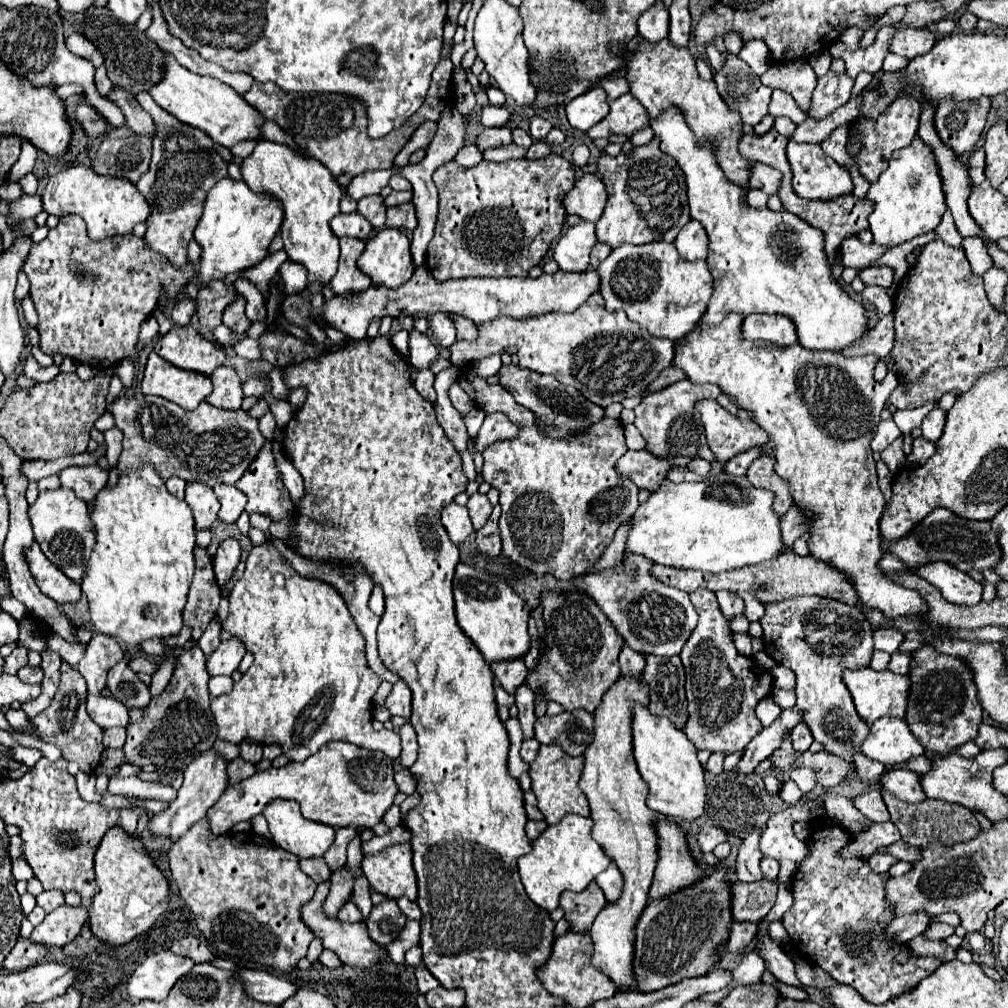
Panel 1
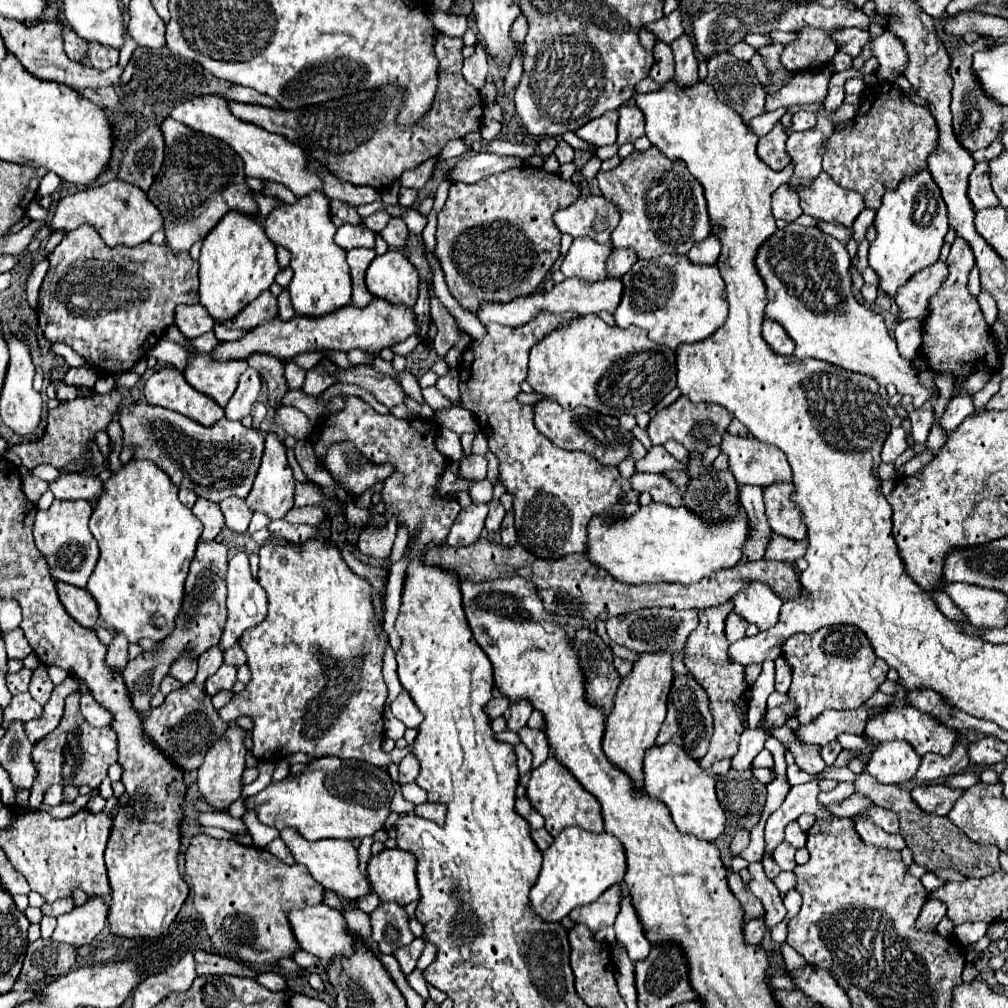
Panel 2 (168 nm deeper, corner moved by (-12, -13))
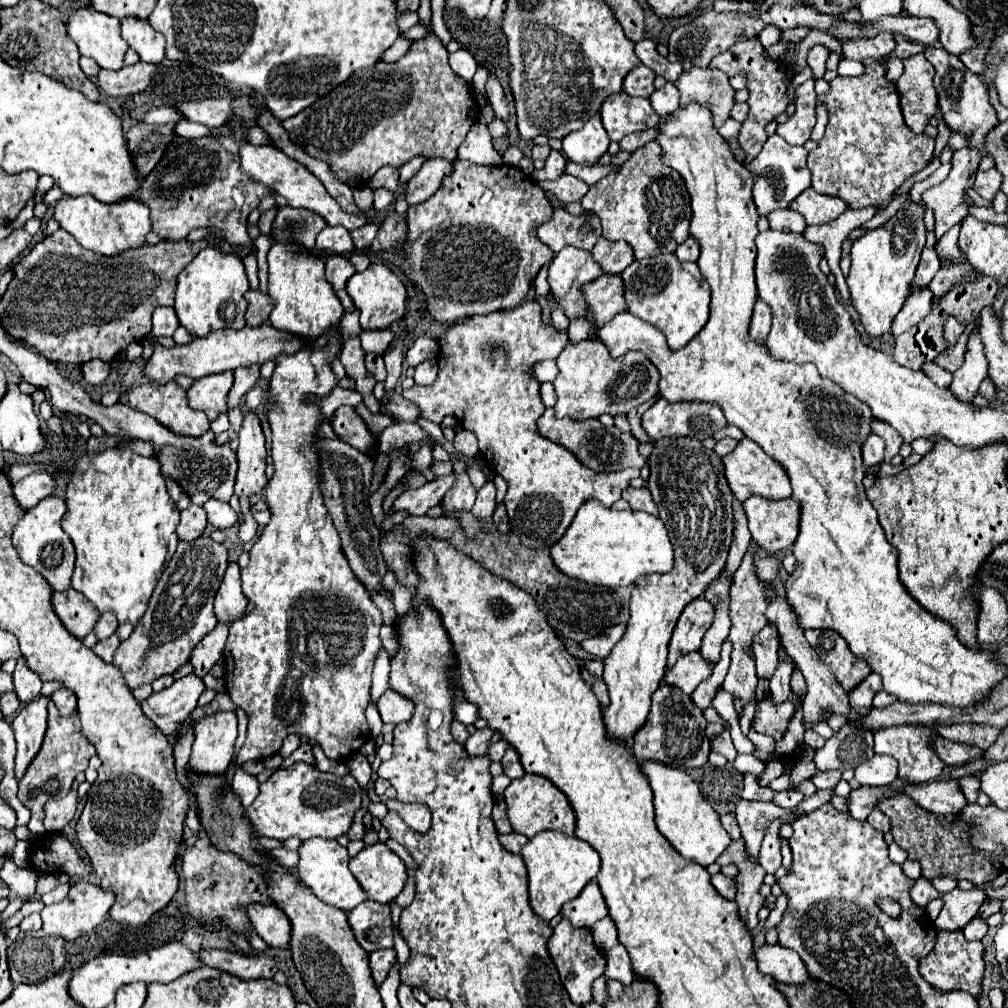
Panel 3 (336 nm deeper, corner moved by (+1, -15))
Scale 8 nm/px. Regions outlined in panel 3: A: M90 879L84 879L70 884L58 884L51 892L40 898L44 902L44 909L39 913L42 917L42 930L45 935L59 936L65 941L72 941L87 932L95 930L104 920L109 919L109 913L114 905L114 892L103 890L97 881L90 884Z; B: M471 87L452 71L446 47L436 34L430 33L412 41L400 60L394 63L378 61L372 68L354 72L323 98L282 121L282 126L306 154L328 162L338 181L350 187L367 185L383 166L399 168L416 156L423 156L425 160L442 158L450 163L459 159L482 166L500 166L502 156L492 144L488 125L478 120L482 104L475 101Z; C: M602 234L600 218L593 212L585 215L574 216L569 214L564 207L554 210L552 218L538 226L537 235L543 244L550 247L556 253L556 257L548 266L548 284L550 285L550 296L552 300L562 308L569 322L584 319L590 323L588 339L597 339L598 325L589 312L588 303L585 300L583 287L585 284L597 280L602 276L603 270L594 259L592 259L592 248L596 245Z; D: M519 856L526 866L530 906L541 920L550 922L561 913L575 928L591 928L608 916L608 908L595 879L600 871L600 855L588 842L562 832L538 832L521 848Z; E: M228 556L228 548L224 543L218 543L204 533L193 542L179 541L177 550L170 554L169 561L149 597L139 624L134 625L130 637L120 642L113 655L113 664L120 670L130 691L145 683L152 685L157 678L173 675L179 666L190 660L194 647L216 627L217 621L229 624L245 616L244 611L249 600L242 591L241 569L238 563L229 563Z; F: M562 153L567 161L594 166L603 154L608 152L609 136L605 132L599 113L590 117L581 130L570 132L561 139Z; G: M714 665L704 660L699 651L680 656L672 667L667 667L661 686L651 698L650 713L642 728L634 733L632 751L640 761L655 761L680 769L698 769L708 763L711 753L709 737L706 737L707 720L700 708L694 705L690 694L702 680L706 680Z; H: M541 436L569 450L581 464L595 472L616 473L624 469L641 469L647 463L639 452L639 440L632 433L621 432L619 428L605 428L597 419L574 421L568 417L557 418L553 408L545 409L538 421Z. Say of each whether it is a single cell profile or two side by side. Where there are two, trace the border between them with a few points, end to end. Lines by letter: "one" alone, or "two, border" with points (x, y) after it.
A: two, border (70, 884), (66, 895), (60, 901), (45, 905)
B: two, border (478, 120), (469, 128), (465, 138), (458, 146), (457, 158)
C: two, border (590, 251), (566, 245), (556, 253)
D: two, border (594, 879), (574, 898), (567, 901), (560, 909), (561, 912)
E: two, border (229, 563), (216, 588), (212, 601), (212, 611), (217, 620)
F: one
G: two, border (661, 684), (666, 683), (678, 687), (689, 695)
H: one

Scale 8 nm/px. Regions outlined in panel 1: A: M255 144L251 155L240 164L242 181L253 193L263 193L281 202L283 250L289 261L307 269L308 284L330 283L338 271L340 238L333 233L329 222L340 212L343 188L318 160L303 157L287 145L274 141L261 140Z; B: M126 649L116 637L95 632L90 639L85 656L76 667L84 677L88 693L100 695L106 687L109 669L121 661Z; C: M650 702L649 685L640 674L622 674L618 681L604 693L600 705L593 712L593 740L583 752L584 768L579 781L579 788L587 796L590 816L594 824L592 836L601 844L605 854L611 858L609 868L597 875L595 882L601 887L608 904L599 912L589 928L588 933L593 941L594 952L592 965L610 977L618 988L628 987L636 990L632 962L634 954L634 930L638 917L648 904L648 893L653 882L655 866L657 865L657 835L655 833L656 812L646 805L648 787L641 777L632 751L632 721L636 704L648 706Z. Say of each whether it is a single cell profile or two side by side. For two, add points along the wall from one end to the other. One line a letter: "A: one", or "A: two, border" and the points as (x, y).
A: one
B: one
C: two, border (612, 863), (622, 875), (623, 891), (614, 903), (608, 904)

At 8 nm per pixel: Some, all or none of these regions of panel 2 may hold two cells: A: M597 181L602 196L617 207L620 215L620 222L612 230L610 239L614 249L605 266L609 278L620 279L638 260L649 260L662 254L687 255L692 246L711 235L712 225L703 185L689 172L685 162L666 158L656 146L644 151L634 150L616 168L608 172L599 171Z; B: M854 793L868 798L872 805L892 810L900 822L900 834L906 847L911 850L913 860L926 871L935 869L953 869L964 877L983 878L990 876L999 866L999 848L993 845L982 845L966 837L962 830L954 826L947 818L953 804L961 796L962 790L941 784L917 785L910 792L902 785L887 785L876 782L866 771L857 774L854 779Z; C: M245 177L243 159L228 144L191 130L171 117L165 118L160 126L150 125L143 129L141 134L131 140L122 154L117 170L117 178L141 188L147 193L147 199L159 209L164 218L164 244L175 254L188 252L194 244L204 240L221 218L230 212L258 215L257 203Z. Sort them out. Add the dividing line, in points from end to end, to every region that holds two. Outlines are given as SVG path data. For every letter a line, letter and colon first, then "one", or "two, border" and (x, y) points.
A: two, border (614, 249), (631, 248), (638, 259)
B: two, border (911, 792), (912, 800), (921, 809), (929, 813), (946, 815)
C: two, border (160, 126), (159, 129), (163, 138), (163, 158), (161, 166), (147, 192)

